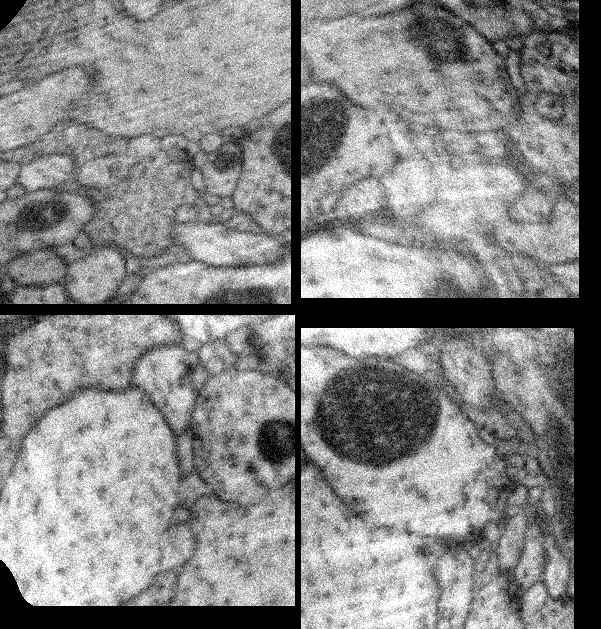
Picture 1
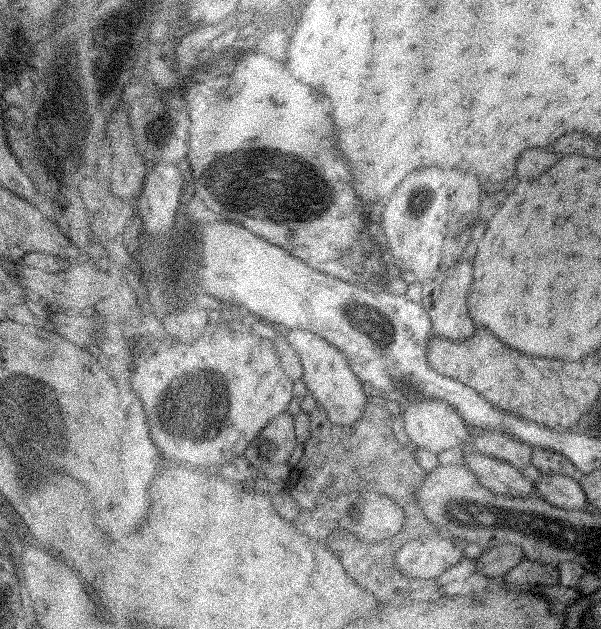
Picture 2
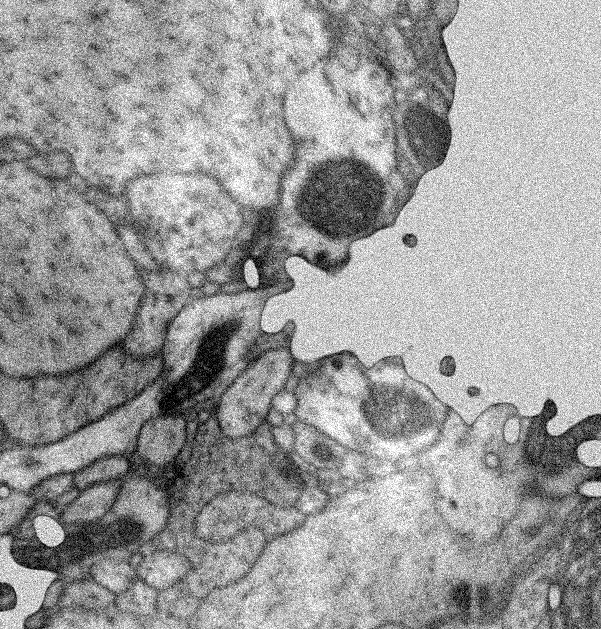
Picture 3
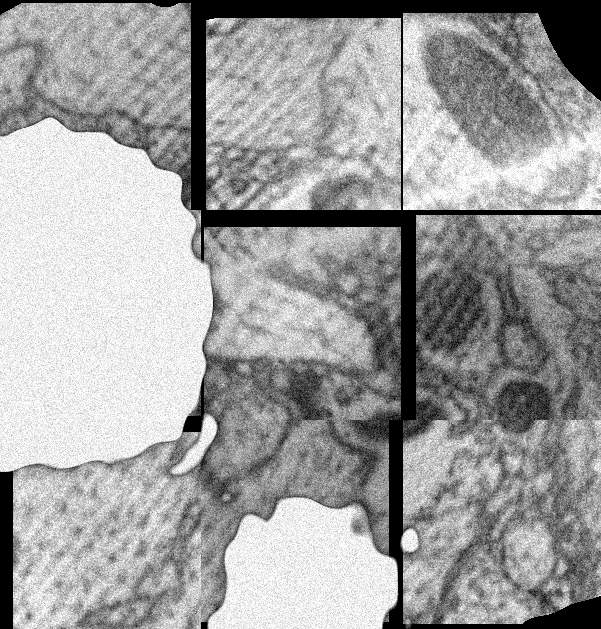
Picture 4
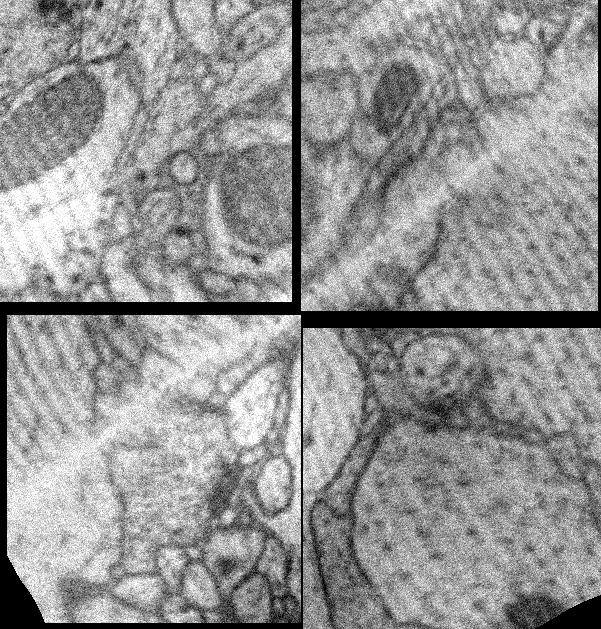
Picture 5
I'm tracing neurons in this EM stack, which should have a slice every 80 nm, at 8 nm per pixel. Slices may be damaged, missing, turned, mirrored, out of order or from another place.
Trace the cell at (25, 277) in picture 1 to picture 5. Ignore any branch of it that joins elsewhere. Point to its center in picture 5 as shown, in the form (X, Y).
(252, 604)

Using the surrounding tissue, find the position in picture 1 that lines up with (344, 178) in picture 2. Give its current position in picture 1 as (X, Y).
(330, 462)

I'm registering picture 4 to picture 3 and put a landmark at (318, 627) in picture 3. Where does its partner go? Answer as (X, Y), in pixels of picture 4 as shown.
(142, 39)

